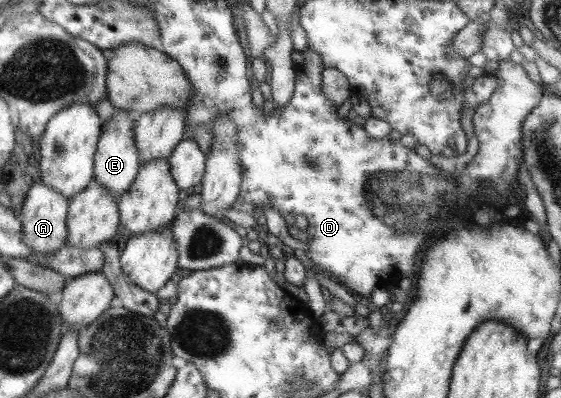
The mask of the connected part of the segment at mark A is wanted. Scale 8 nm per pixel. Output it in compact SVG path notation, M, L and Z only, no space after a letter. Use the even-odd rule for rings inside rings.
M41 180L33 182L23 200L22 210L19 210L18 219L21 222L23 242L35 256L53 254L53 250L63 245L67 238L65 219L67 219L68 201L56 191L45 186Z

